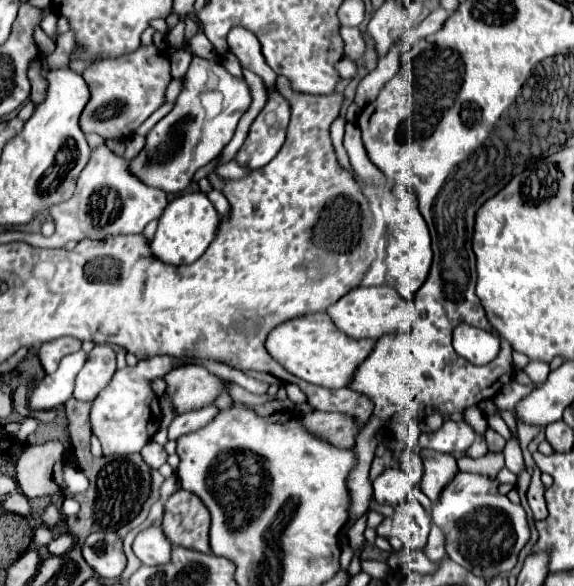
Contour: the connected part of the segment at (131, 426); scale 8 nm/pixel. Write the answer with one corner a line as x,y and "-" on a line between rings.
151,357
139,361
135,367
125,367
117,371
111,383
93,399
89,411
91,433
99,439
103,455
129,455
141,451
157,433
161,423
161,407
157,395
151,389
151,379
163,377
173,367
181,365
183,359
173,357

